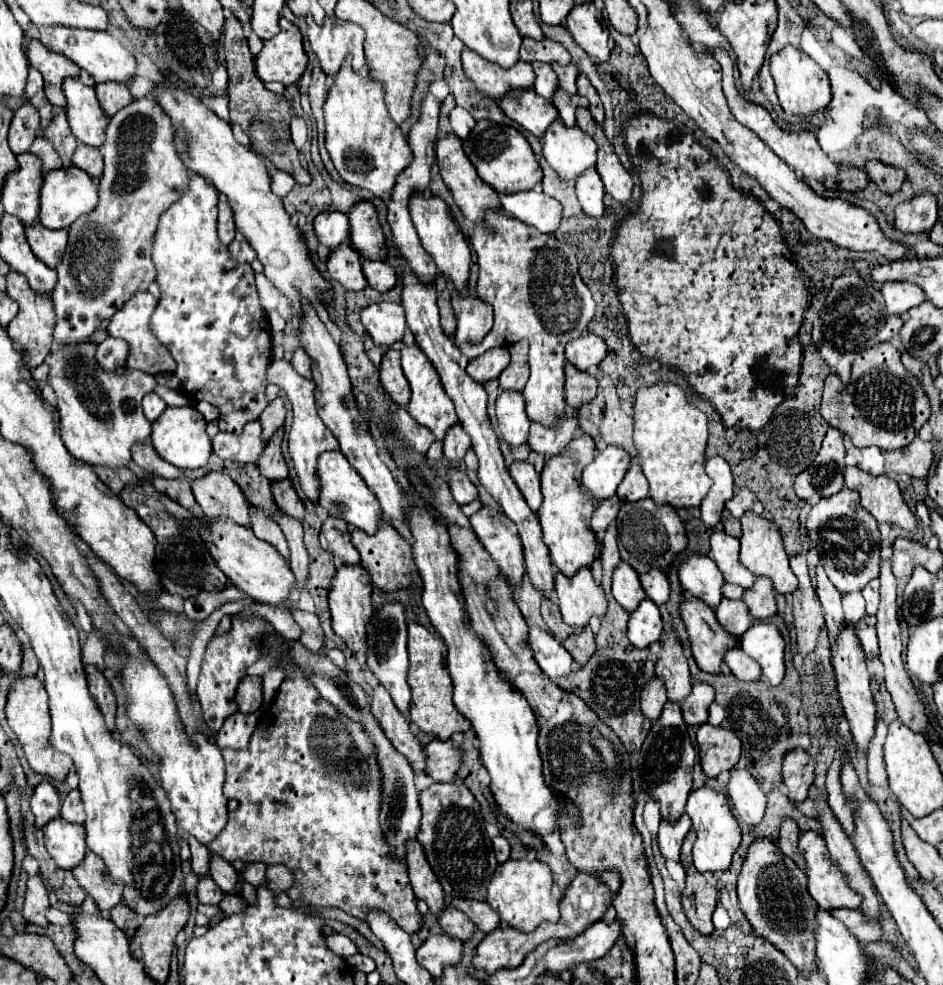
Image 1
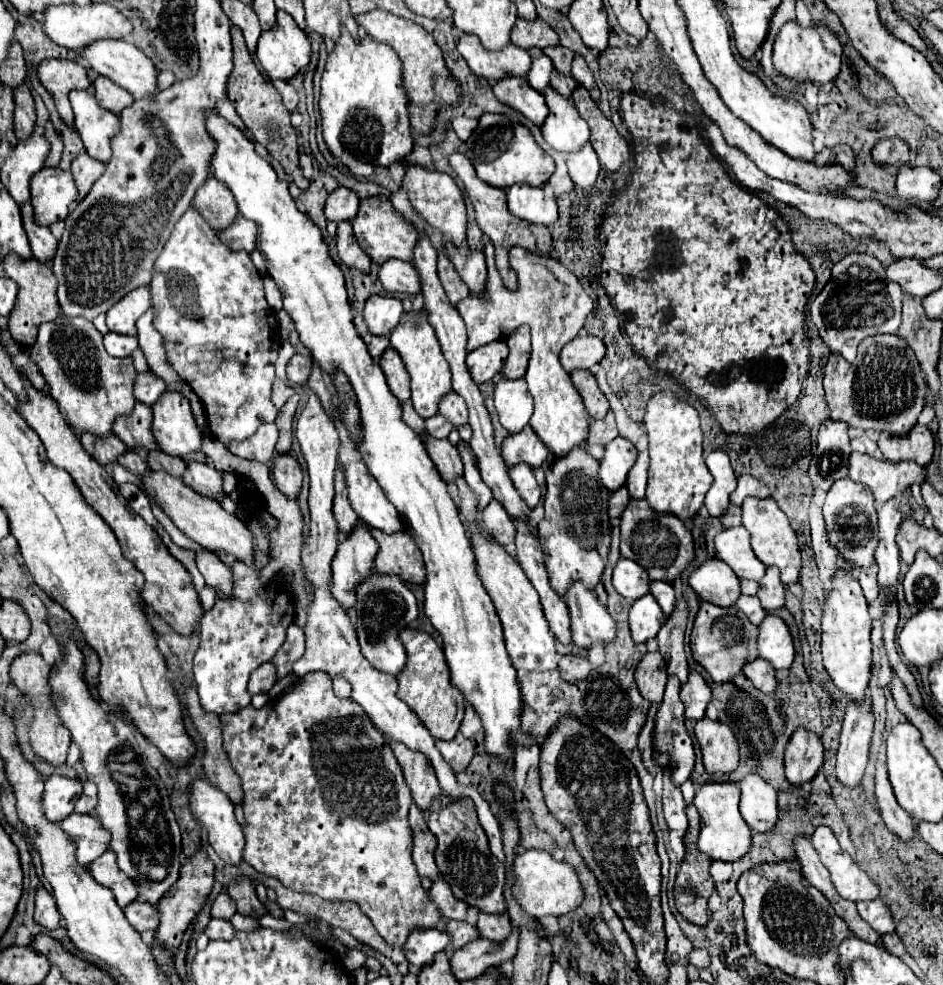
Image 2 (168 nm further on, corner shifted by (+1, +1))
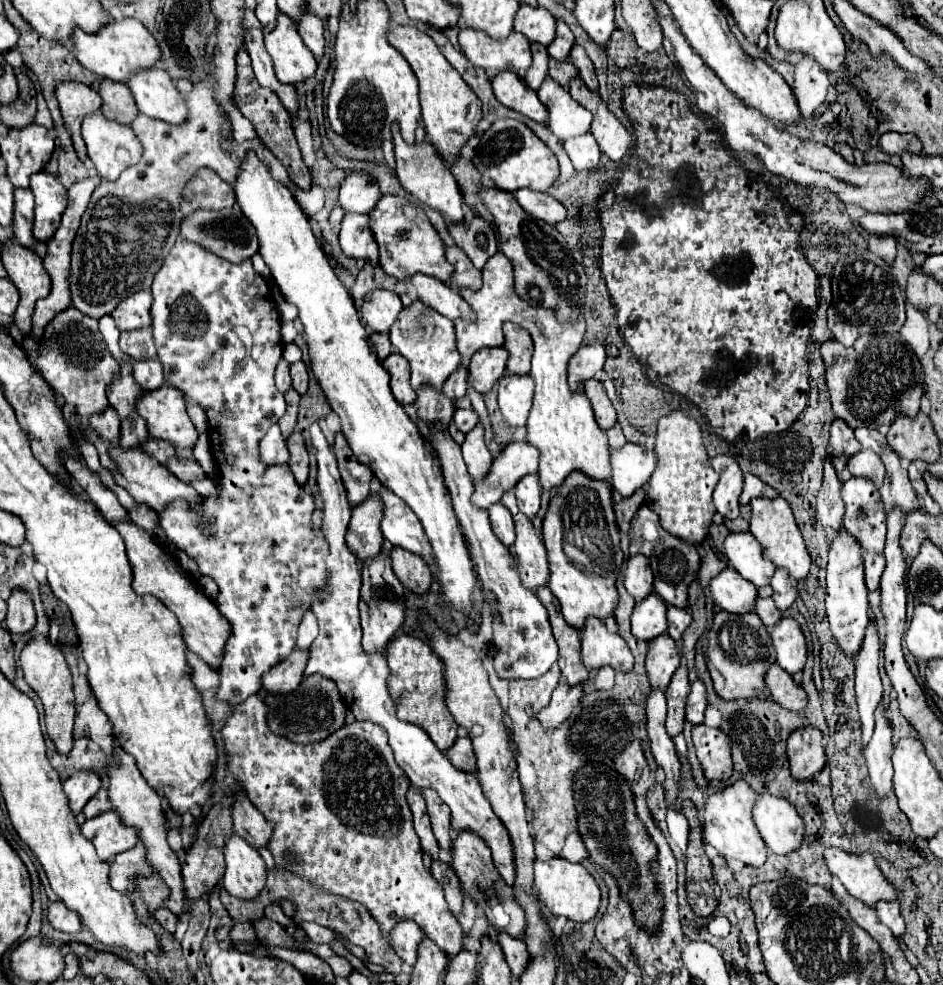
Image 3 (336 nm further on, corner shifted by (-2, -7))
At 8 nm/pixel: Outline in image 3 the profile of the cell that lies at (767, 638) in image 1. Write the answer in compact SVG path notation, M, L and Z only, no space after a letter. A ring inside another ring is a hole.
M782 618L776 626L770 628L770 636L776 648L776 662L788 674L800 672L808 658L806 638L800 624L794 618Z

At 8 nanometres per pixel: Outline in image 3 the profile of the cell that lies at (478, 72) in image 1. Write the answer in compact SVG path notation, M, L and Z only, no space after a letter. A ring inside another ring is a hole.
M464 28L458 34L458 42L466 58L488 72L516 70L522 72L530 66L530 42L518 32L510 32L506 40L490 40L486 32Z

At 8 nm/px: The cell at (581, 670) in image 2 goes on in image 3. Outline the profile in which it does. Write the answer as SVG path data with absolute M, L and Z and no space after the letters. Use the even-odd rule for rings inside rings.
M560 682L556 686L556 690L552 692L550 704L546 708L542 708L542 712L538 712L538 720L540 724L548 730L548 728L558 728L558 724L566 722L568 716L572 714L572 710L580 704L582 698L582 686L568 686L566 682Z

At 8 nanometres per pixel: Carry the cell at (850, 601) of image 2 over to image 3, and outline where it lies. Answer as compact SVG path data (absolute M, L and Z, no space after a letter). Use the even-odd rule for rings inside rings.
M846 528L834 536L830 542L828 552L828 574L826 574L826 614L830 620L830 628L834 632L834 638L838 646L848 654L856 656L866 632L866 626L870 622L868 618L868 588L864 584L864 560L862 560L862 546Z

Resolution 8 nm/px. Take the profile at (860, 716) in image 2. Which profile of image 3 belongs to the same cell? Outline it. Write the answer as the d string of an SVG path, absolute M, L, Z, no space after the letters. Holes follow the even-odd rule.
M870 618L870 624L866 628L866 636L862 640L862 648L858 650L858 660L856 660L856 698L858 698L864 744L872 736L874 710L882 698L878 658L880 658L880 636L878 636L876 620Z

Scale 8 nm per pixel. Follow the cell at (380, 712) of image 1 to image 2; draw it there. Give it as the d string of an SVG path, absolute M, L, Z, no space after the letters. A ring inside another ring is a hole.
M387 740L399 766L403 768L407 786L411 788L413 800L421 810L427 810L431 800L441 794L441 788L437 784L435 770L431 764L427 764L427 756L421 752L411 752L405 744L395 744L395 740Z

